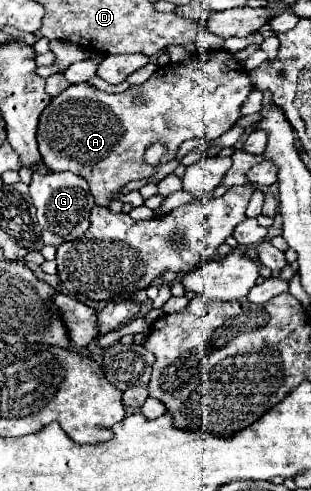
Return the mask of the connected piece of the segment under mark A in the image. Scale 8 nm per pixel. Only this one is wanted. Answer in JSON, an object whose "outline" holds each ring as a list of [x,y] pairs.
{"outline":[[[194,51],[184,63],[170,63],[160,67],[146,83],[132,85],[122,93],[108,95],[88,83],[70,85],[42,111],[38,125],[38,145],[44,165],[50,171],[70,171],[84,177],[90,185],[96,205],[110,205],[122,187],[130,181],[150,177],[154,167],[144,161],[144,153],[154,143],[164,143],[166,153],[160,163],[168,163],[176,157],[178,147],[188,139],[200,139],[204,143],[216,141],[238,119],[246,97],[252,91],[252,81],[238,59],[224,51]]]}

